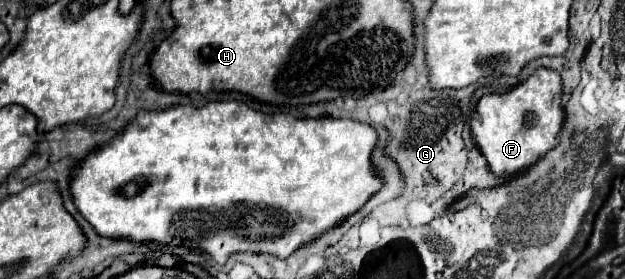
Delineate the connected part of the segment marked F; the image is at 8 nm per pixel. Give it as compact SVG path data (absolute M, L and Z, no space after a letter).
M539 68L529 80L521 82L513 90L509 90L505 94L485 94L479 100L479 104L475 108L475 114L473 114L473 120L471 120L471 130L473 130L473 138L475 138L477 148L487 158L489 168L495 176L505 178L505 176L517 174L521 170L527 170L541 156L545 156L549 150L553 150L557 146L563 116L565 116L561 98L563 98L563 80L561 80L561 76L551 68Z

